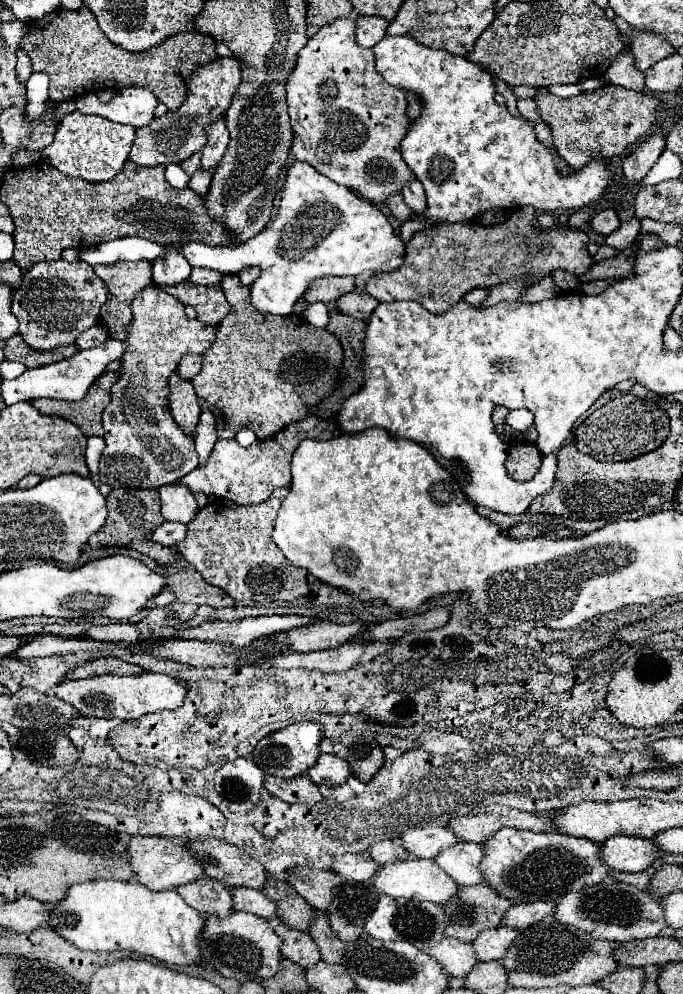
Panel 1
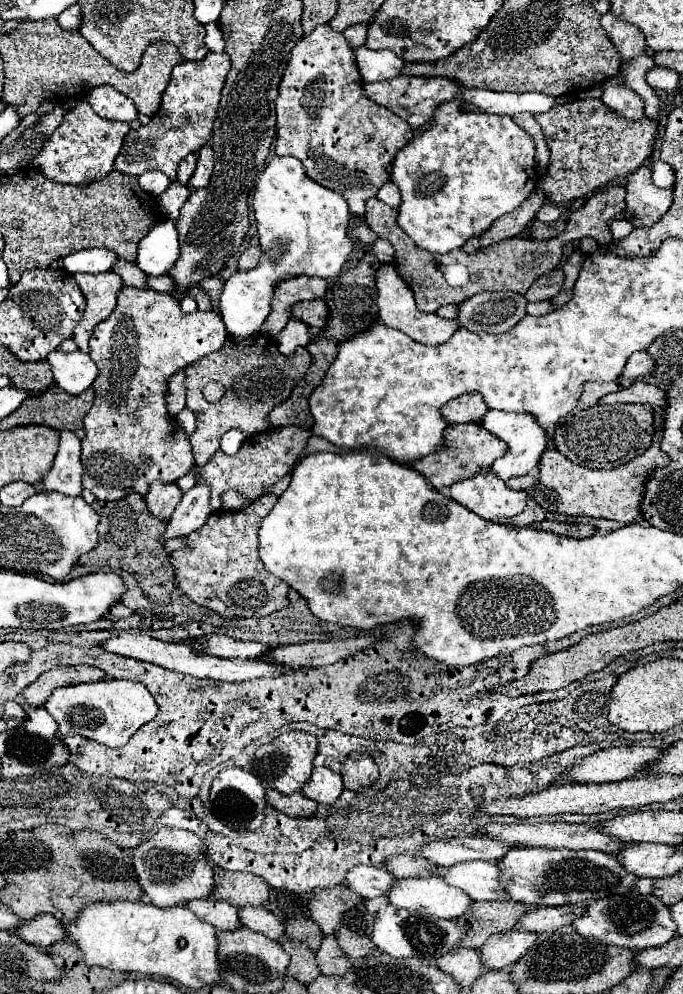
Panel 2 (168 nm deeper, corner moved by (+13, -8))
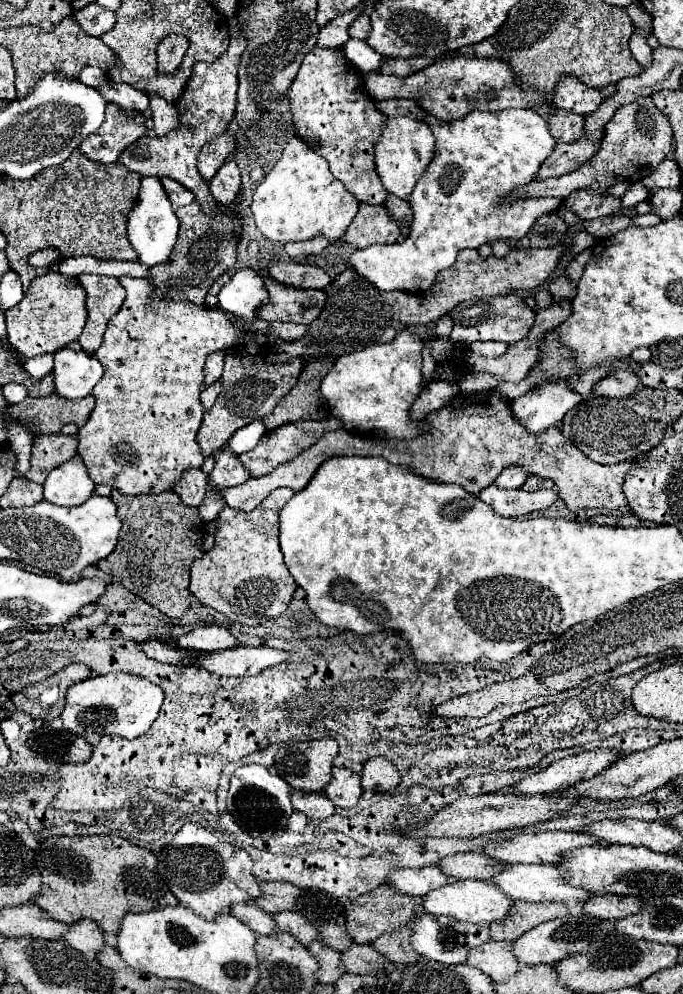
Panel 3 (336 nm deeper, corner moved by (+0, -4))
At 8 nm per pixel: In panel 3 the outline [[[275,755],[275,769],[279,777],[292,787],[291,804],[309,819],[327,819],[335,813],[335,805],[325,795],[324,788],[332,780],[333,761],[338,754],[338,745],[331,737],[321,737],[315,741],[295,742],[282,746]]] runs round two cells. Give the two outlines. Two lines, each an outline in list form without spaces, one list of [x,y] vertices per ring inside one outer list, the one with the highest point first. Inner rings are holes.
[[[321,737],[315,741],[295,742],[282,746],[275,755],[275,769],[279,777],[285,779],[292,790],[303,792],[324,792],[324,788],[332,780],[333,761],[338,754],[338,745],[331,737]]]
[[[292,790],[291,804],[309,819],[327,819],[335,813],[335,805],[324,792],[303,792]]]

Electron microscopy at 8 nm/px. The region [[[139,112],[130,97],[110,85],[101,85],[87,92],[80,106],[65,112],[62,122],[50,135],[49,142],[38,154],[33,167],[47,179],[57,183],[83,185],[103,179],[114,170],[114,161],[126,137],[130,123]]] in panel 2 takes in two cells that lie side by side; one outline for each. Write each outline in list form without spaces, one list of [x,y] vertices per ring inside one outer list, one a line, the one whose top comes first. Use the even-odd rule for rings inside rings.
[[[101,85],[87,92],[84,99],[100,117],[111,121],[130,124],[139,112],[130,97],[117,91],[110,85]]]
[[[83,100],[77,108],[65,112],[62,122],[33,162],[33,167],[57,183],[83,185],[98,181],[114,170],[116,156],[130,131],[130,124],[98,116],[91,105]]]

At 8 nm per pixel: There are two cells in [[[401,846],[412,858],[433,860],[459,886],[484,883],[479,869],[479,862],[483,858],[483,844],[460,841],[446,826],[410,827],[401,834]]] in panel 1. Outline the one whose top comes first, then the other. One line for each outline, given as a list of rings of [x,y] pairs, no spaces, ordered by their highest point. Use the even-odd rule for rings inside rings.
[[[446,826],[410,827],[401,834],[401,846],[412,858],[432,860],[442,849],[460,840]]]
[[[460,841],[442,849],[432,860],[459,886],[470,886],[484,883],[479,869],[482,858],[483,844]]]

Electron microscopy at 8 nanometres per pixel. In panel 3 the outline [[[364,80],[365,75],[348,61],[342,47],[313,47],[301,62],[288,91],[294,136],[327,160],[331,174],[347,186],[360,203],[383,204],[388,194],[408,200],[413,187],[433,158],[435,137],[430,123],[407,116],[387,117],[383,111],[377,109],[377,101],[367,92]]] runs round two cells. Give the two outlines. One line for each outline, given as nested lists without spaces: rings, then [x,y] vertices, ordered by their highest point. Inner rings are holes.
[[[313,47],[299,66],[297,76],[288,91],[289,108],[291,108],[294,136],[304,141],[310,149],[327,160],[329,171],[338,181],[347,186],[360,201],[367,205],[379,205],[386,201],[387,190],[375,170],[375,144],[386,126],[387,115],[377,109],[377,101],[369,95],[364,87],[365,75],[360,72],[347,56],[342,47]]]
[[[407,116],[387,118],[382,134],[375,144],[375,170],[388,194],[408,200],[413,187],[425,173],[433,158],[435,137],[429,121],[417,121]]]

